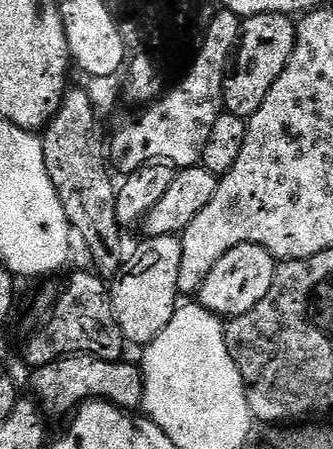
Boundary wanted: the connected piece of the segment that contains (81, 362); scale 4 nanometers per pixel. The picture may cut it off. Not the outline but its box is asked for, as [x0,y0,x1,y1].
[30,356,143,417]

